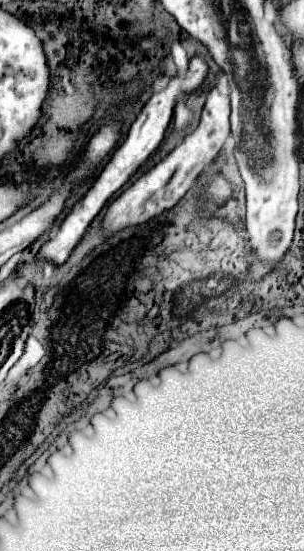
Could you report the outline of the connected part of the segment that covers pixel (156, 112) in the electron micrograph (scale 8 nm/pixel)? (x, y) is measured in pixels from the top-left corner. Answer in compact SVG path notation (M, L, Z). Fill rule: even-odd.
M195 55L195 57L191 59L191 63L189 63L189 67L187 67L185 73L175 75L175 77L167 83L165 89L161 89L161 91L157 91L157 93L151 95L151 99L145 103L145 107L143 107L141 113L137 115L135 123L131 125L131 129L129 129L129 133L127 133L123 145L119 145L119 147L115 149L115 153L111 155L109 163L107 163L107 165L103 167L103 171L97 175L97 179L93 181L91 189L87 191L87 195L85 195L83 199L79 199L79 201L71 207L69 215L67 215L65 221L61 223L59 231L55 233L55 237L51 237L51 239L41 247L41 251L39 251L39 257L41 257L41 259L49 259L49 261L53 261L55 265L63 265L63 263L69 259L69 255L73 253L73 249L81 243L83 235L87 233L91 221L99 215L99 211L107 205L107 201L109 201L109 199L129 181L129 177L151 157L151 153L159 149L161 141L165 139L169 121L171 121L171 117L173 117L173 109L175 109L175 105L177 105L177 99L179 99L181 95L189 95L189 93L197 91L197 89L203 85L203 81L207 79L207 75L209 75L209 65L207 65L205 57L203 57L203 55Z

